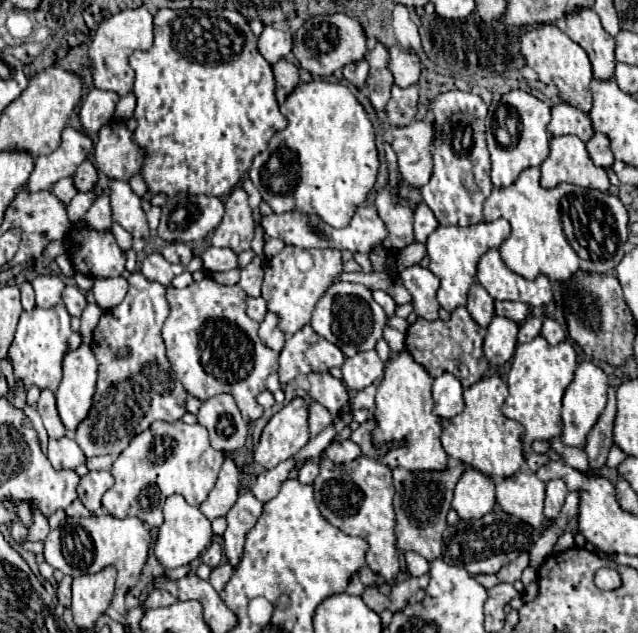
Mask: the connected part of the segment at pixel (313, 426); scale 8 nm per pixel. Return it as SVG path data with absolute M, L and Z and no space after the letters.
M310 402L308 404L308 426L310 426L310 434L316 436L320 434L326 426L330 426L334 422L334 416L320 404L320 402Z

